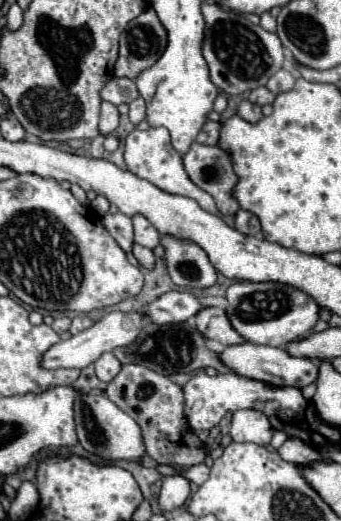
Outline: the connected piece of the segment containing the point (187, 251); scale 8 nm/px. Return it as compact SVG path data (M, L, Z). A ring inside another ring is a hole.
M162 235L170 279L180 287L208 289L216 283L216 269L208 255L194 243Z

